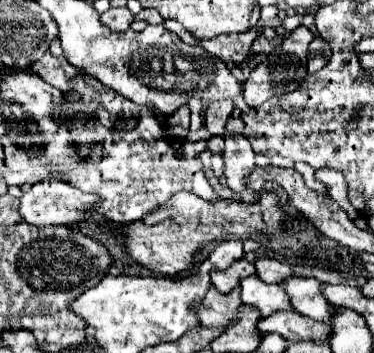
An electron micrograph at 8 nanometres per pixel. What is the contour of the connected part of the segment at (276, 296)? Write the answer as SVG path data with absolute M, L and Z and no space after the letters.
M250 275L240 281L242 301L256 307L264 317L270 317L276 311L294 311L288 293L282 287L268 285L260 277Z

